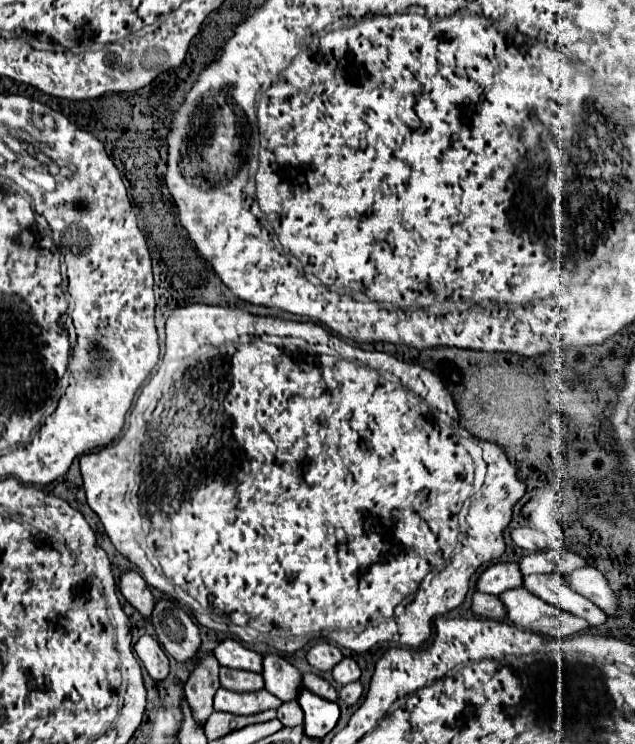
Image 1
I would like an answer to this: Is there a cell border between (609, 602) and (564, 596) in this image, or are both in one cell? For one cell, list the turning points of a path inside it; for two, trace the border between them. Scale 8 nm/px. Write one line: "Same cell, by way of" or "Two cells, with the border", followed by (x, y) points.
Two cells, with the border (566, 577), (569, 586), (575, 592), (591, 600), (595, 606), (601, 608), (608, 615)

